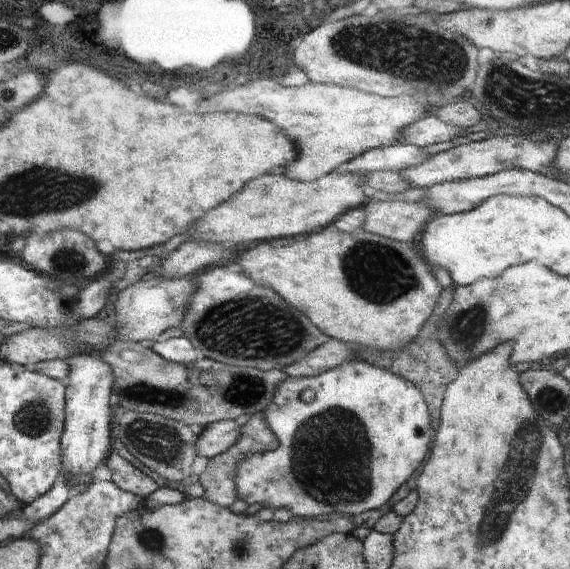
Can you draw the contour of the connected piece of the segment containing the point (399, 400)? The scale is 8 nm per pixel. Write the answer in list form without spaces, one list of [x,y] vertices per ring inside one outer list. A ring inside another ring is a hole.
[[[350,359],[349,361],[338,364],[338,366],[320,371],[314,376],[288,377],[275,390],[270,405],[262,413],[267,421],[267,425],[271,427],[272,432],[279,439],[279,445],[271,451],[260,451],[259,453],[249,454],[246,459],[239,462],[238,473],[235,476],[238,498],[244,499],[244,502],[247,502],[249,505],[259,502],[260,504],[264,504],[265,507],[270,508],[273,512],[276,508],[286,508],[286,510],[290,510],[293,518],[298,519],[316,519],[318,516],[322,516],[322,514],[325,517],[334,515],[346,516],[350,514],[356,516],[360,512],[380,508],[392,498],[394,492],[416,472],[416,469],[422,466],[422,462],[424,462],[424,458],[428,454],[433,429],[430,428],[430,414],[428,414],[428,409],[426,399],[422,398],[421,390],[414,383],[393,373],[391,370],[385,369],[382,366],[376,366],[365,359]],[[306,388],[314,392],[314,398],[310,402],[305,402],[300,397],[300,394]]]

